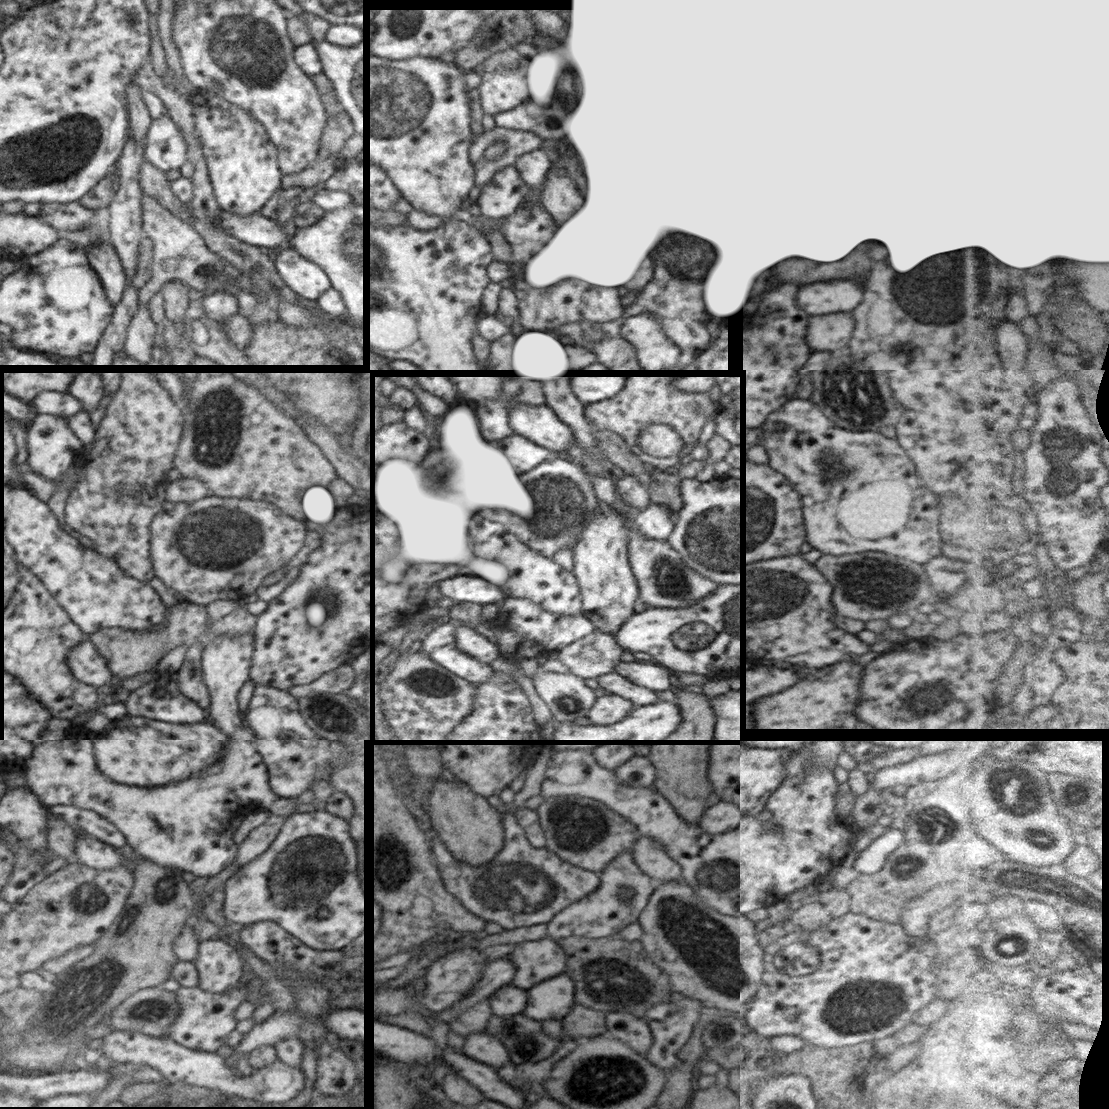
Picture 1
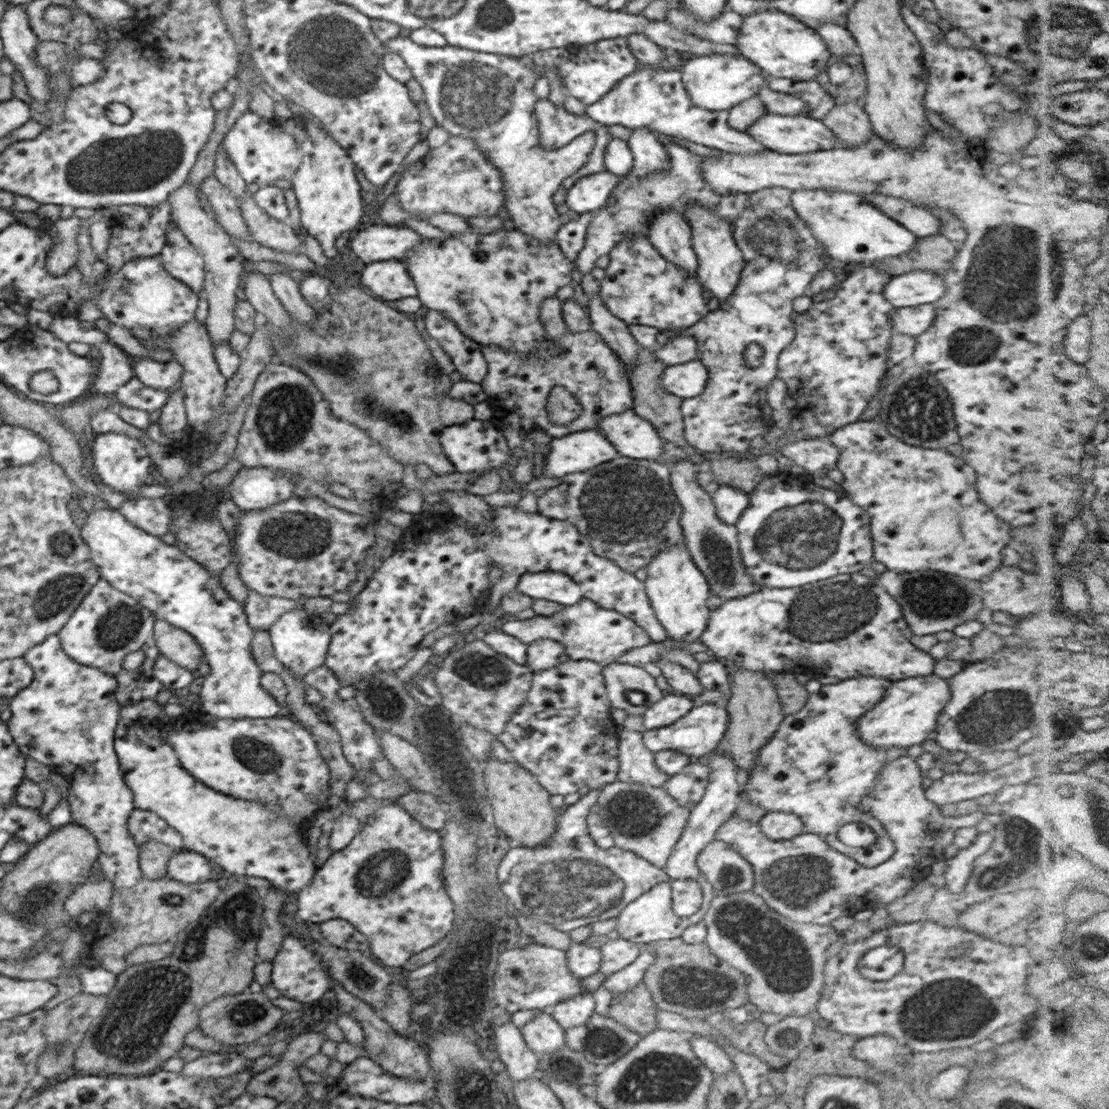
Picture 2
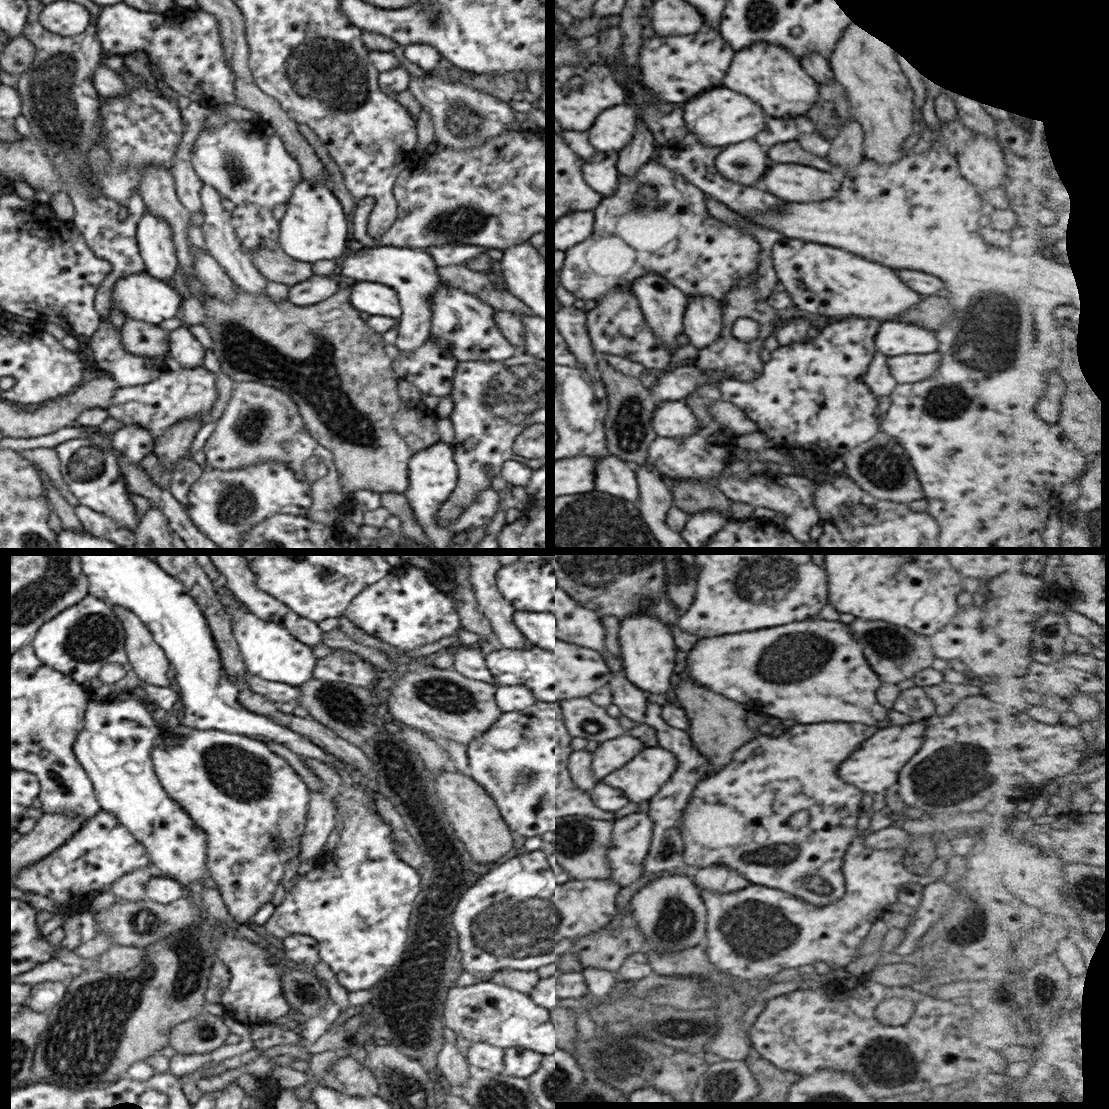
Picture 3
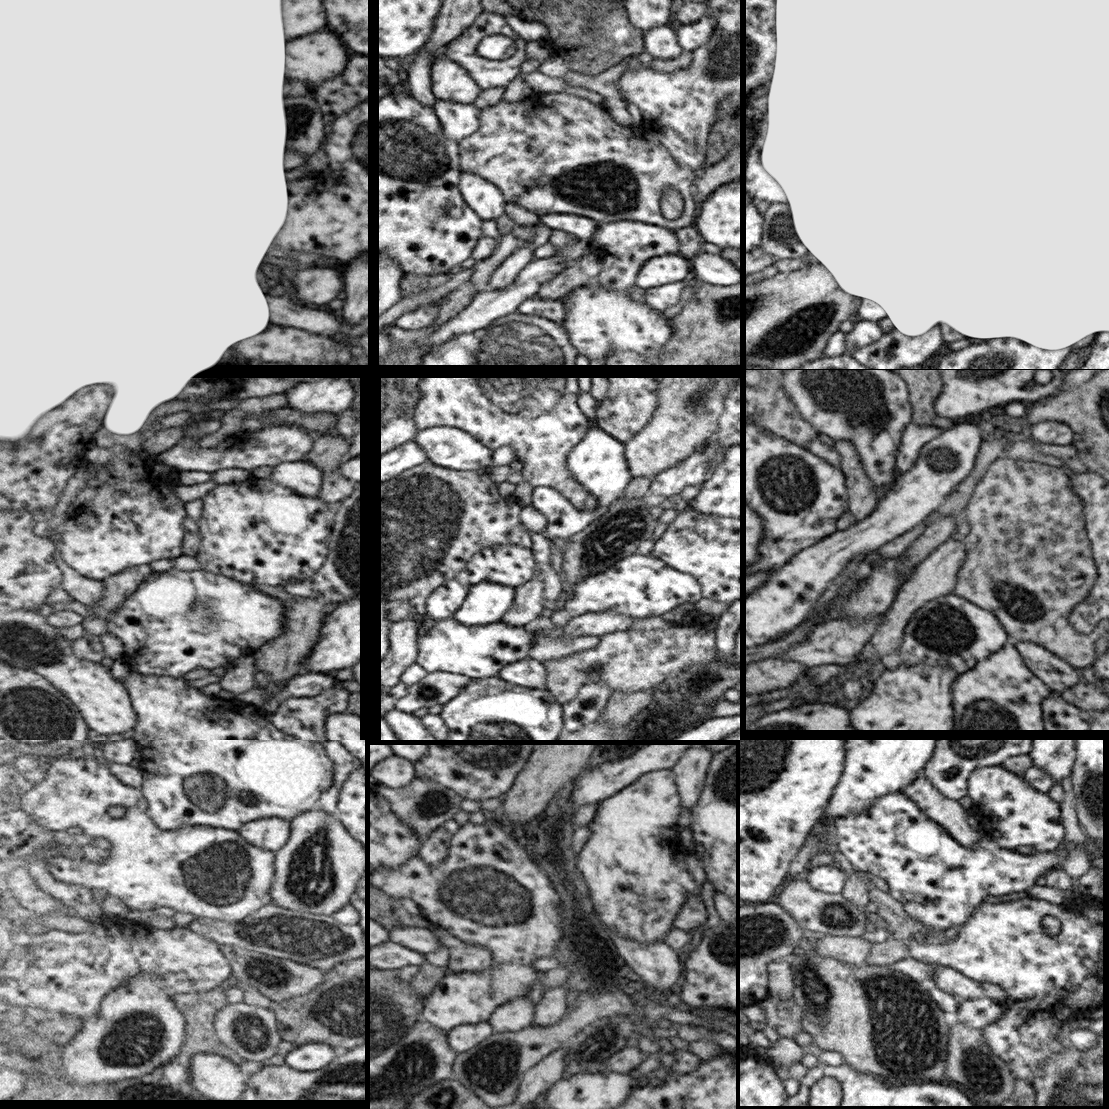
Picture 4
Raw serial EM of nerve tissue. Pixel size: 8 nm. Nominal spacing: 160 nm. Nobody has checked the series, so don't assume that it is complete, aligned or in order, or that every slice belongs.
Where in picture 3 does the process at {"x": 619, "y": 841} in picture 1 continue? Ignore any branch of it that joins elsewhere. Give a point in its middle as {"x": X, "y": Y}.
{"x": 580, "y": 845}

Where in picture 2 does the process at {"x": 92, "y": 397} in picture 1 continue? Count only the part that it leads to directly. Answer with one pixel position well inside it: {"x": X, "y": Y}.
{"x": 160, "y": 375}

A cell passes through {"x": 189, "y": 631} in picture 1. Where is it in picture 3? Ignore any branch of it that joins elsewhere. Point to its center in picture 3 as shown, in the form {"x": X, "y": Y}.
{"x": 148, "y": 659}

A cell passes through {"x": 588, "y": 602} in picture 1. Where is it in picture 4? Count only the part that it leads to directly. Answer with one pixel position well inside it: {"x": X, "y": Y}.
{"x": 342, "y": 642}

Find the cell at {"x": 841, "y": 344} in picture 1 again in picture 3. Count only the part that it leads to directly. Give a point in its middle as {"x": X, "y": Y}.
{"x": 907, "y": 370}

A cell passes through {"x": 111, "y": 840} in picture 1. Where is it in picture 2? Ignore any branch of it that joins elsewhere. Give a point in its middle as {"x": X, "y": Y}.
{"x": 145, "y": 827}

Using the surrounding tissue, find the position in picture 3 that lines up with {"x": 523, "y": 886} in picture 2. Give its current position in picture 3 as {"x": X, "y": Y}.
{"x": 485, "y": 921}

